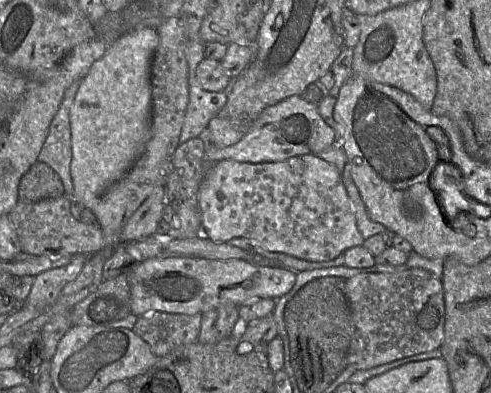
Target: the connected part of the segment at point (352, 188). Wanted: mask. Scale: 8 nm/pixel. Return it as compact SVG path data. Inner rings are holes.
M347 162L341 174L342 182L356 217L357 228L363 238L368 239L369 237L379 234L387 229L382 224L370 220L359 191L352 180L350 169L351 166Z

